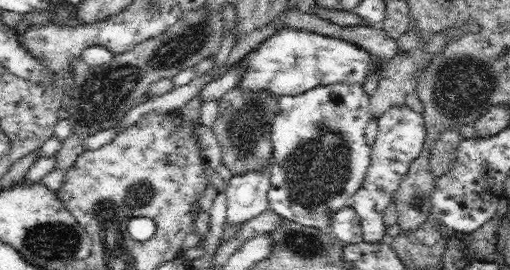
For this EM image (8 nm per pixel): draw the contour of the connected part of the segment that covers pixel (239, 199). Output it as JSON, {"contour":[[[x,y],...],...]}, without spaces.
{"contour":[[[273,161],[261,171],[233,176],[227,183],[227,225],[243,225],[269,207],[268,189]]]}

